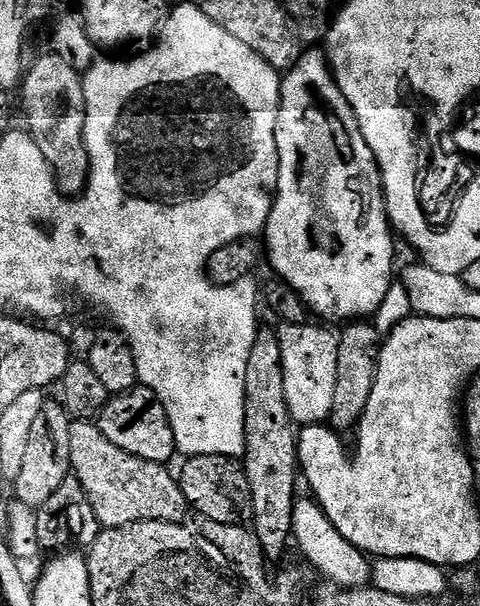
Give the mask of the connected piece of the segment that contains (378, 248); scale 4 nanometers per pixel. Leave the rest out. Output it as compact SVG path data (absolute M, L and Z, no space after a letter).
M305 49L301 53L300 59L281 77L276 143L278 144L278 184L266 227L266 235L268 234L266 258L267 261L268 258L272 261L272 266L276 269L275 277L279 281L285 282L308 305L309 311L315 317L317 314L320 317L317 319L323 320L325 323L340 322L339 324L347 324L353 320L371 319L394 283L392 265L396 262L397 239L394 237L393 227L388 220L388 207L384 205L384 185L380 179L380 169L376 163L376 157L374 152L370 152L370 144L366 144L366 140L362 136L360 125L346 100L346 96L338 88L329 59L323 49Z

